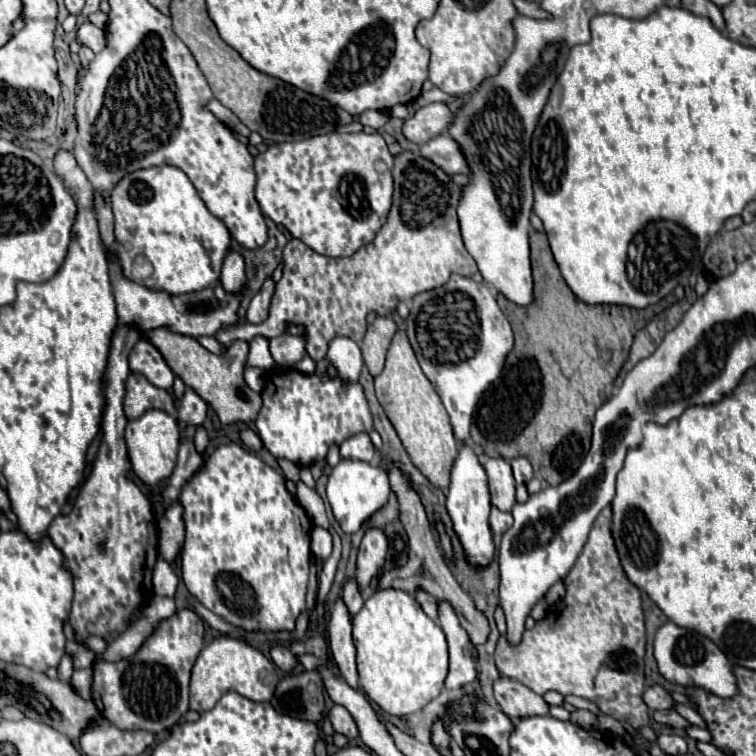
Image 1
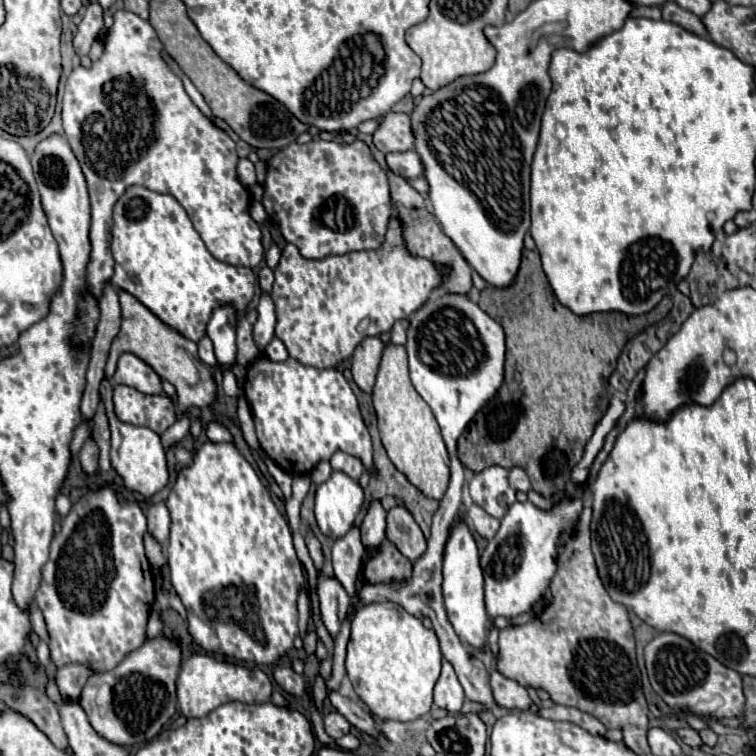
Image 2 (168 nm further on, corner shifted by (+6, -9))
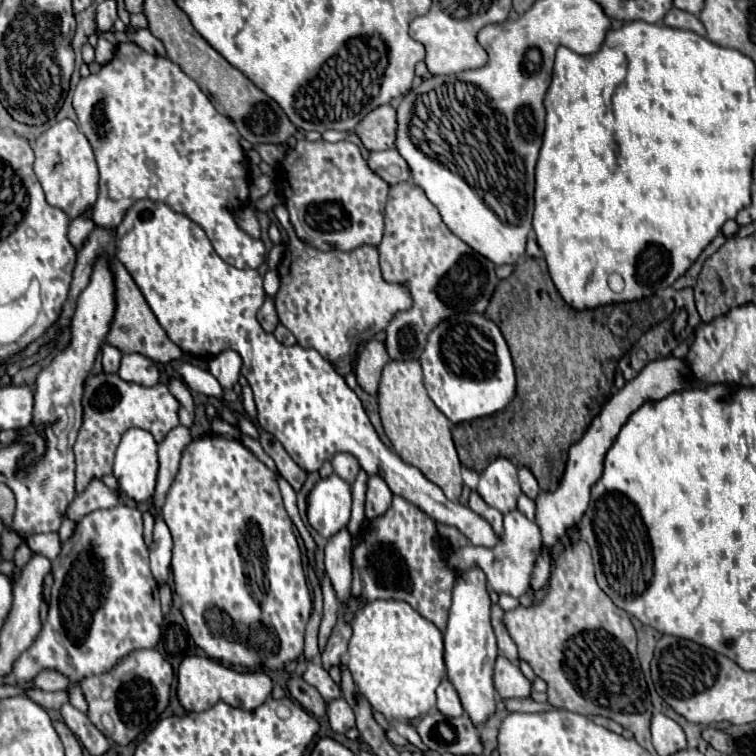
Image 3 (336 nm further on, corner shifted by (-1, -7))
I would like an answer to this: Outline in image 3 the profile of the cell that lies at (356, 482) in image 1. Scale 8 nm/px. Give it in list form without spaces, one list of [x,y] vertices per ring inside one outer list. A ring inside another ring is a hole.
[[[339,475],[321,479],[307,497],[309,523],[323,535],[333,537],[345,529],[351,515],[351,485]]]

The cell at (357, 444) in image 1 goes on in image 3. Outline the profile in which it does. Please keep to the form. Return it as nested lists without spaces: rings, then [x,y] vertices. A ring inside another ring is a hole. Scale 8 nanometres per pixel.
[[[337,453],[337,455],[331,459],[331,465],[333,465],[335,473],[337,473],[341,479],[349,481],[349,483],[355,483],[355,477],[357,477],[357,473],[359,473],[359,469],[361,469],[359,461],[357,461],[351,453]]]

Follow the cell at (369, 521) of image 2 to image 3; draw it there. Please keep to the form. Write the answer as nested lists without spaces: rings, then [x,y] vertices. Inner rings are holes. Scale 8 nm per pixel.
[[[369,477],[367,483],[367,503],[365,503],[365,515],[369,521],[375,517],[381,517],[391,507],[393,493],[387,487],[387,483],[381,477]]]

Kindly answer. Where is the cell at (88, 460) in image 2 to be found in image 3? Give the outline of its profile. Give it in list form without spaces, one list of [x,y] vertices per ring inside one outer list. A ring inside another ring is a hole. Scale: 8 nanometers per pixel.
[[[93,477],[91,483],[87,485],[87,489],[83,493],[79,493],[73,503],[67,509],[67,517],[73,521],[79,521],[83,515],[95,511],[95,509],[103,509],[103,507],[115,507],[119,505],[117,495],[99,479]]]

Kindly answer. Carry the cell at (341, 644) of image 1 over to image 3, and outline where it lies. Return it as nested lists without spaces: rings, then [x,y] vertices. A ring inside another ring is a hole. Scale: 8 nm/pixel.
[[[347,529],[333,535],[325,547],[325,575],[329,577],[339,605],[347,605],[351,599],[351,553],[353,553],[353,539]]]

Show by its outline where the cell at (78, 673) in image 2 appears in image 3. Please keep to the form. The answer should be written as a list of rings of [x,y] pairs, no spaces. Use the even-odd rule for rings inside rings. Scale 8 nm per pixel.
[[[43,671],[35,677],[33,685],[43,691],[65,691],[71,685],[71,681],[67,681],[67,677],[63,677],[63,673],[59,671]]]

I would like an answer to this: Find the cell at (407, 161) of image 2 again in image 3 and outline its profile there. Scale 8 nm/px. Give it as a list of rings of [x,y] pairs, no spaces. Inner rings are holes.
[[[397,149],[371,153],[367,163],[389,185],[395,185],[395,183],[411,179],[411,171],[407,169],[407,161],[403,161],[403,157],[399,157]]]

